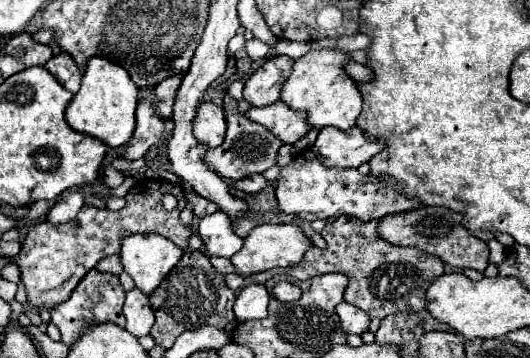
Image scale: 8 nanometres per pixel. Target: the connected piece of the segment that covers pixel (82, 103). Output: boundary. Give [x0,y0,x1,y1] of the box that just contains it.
[66,57,140,147]

